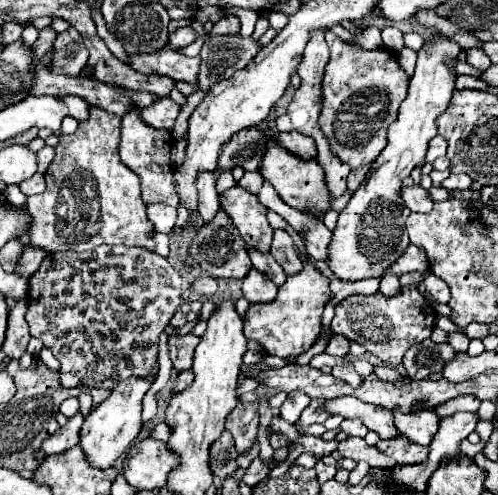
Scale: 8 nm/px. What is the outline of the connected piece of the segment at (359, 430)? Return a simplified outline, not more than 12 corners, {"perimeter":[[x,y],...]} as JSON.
{"perimeter":[[345,419],[341,423],[347,435],[365,437],[369,433],[361,421]]}

